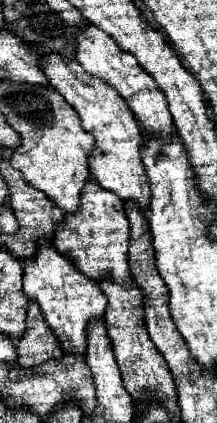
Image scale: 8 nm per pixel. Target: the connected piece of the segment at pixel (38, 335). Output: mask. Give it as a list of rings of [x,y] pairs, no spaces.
[[[34,301],[28,305],[26,333],[24,333],[22,341],[18,341],[16,353],[18,353],[18,365],[22,365],[24,369],[26,367],[30,369],[40,363],[54,361],[54,359],[58,361],[64,355],[54,333],[44,323],[38,303],[34,303]]]

